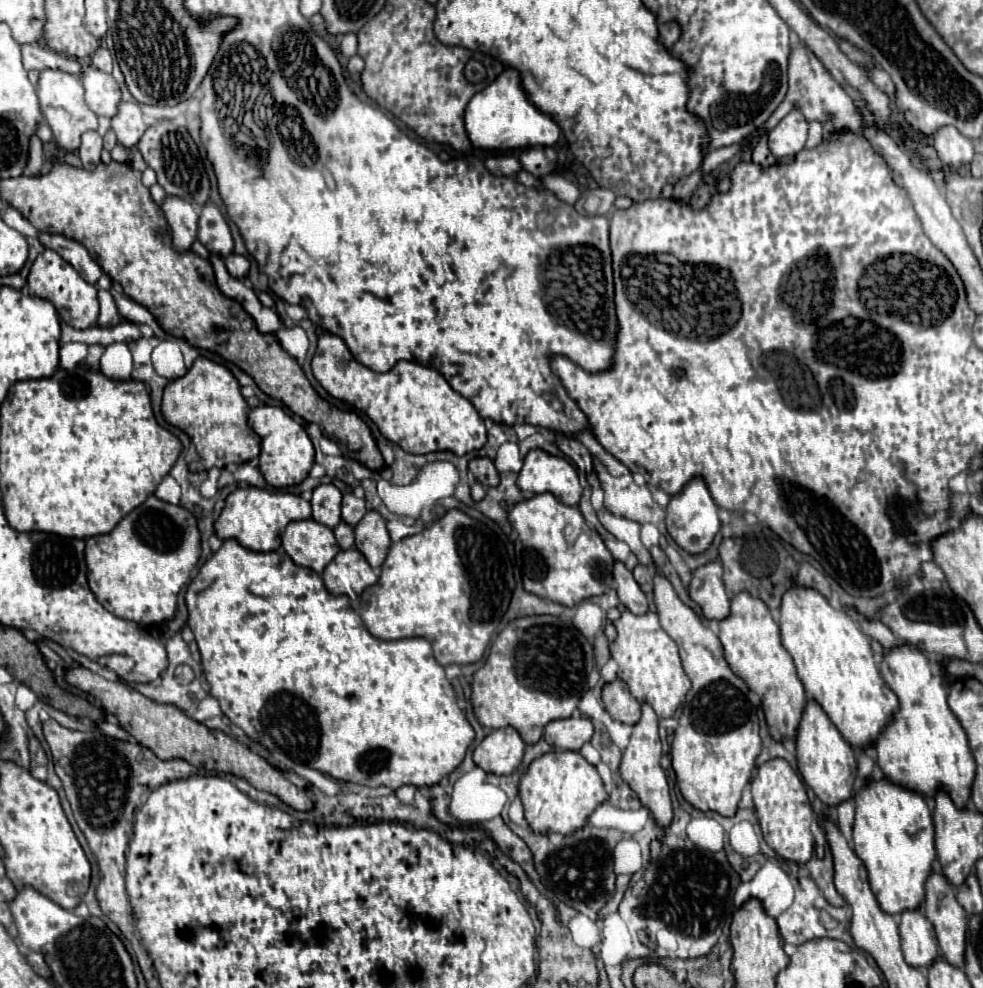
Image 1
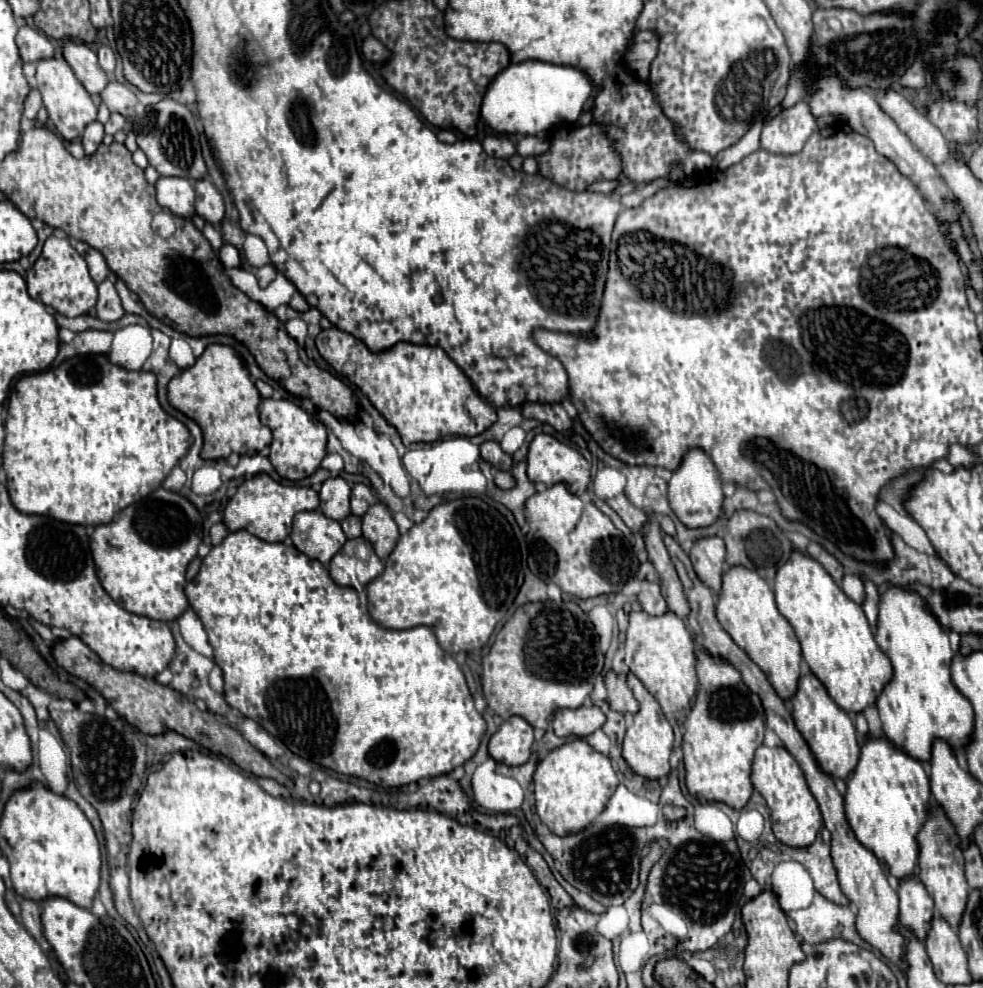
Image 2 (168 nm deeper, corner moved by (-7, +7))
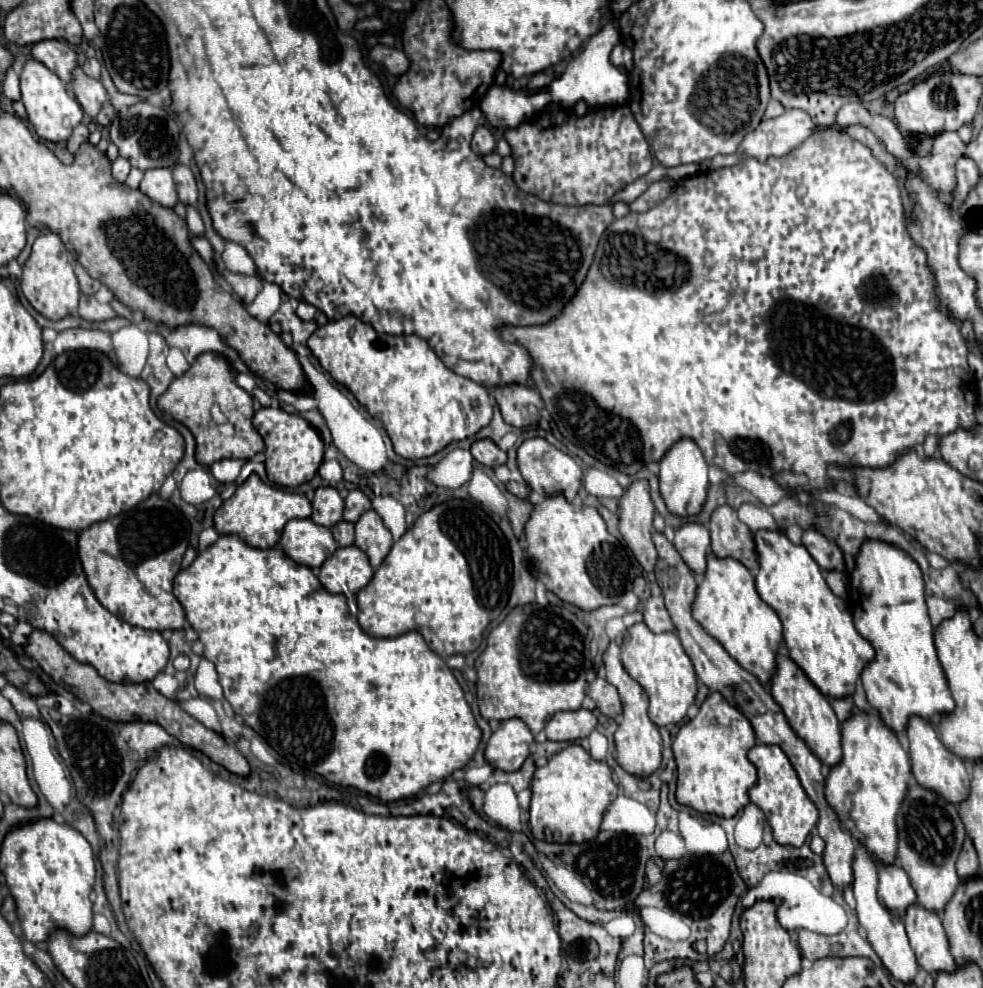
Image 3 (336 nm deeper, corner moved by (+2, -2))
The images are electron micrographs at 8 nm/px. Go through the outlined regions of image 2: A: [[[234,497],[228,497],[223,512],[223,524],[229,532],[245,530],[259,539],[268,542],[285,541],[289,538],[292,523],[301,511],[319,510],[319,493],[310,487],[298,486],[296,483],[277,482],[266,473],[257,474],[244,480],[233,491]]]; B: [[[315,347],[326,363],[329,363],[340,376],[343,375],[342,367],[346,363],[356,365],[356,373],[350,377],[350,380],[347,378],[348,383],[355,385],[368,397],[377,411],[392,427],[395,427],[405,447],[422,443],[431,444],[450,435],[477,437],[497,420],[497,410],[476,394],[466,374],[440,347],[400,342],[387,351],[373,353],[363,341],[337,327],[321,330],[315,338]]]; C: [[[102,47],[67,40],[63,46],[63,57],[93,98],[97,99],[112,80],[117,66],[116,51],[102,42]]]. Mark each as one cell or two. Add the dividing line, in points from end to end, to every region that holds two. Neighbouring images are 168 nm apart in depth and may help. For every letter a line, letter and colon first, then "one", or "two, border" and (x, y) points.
A: one
B: one
C: two, border (96, 47), (97, 63), (112, 75)

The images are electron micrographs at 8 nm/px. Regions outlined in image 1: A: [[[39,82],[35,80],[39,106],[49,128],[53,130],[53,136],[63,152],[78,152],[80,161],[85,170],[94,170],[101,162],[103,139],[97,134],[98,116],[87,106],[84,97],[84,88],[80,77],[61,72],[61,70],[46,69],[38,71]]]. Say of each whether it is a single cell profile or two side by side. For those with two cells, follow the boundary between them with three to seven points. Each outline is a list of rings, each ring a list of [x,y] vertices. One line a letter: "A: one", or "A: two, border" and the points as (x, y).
A: two, border (95, 131), (87, 130), (80, 137), (77, 151)

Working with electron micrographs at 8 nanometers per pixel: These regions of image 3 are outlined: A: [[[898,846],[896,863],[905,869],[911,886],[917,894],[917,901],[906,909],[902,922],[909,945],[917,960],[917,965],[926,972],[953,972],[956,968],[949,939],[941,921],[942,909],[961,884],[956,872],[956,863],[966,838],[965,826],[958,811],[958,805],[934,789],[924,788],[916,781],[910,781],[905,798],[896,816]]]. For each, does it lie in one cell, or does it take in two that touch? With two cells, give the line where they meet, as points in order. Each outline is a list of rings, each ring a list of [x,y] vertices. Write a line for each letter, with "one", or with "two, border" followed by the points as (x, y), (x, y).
A: two, border (915, 902), (928, 908), (940, 914)

